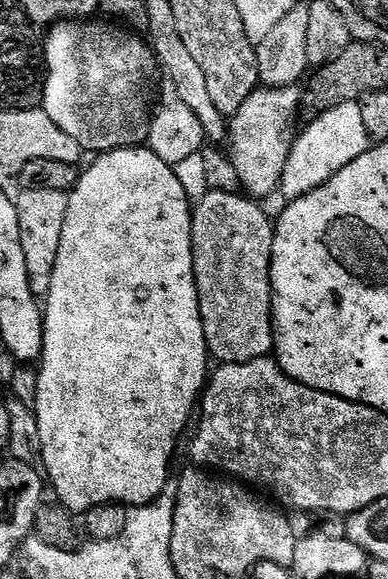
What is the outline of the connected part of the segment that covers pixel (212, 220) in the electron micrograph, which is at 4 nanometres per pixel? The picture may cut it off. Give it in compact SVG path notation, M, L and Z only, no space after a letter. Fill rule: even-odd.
M210 189L192 208L191 245L199 313L210 356L218 364L250 363L274 350L271 261L275 223L260 202L236 194Z

